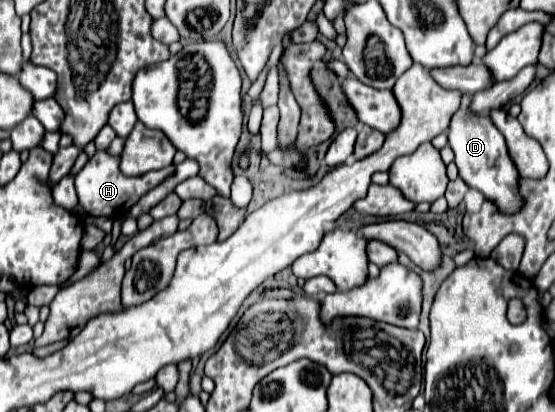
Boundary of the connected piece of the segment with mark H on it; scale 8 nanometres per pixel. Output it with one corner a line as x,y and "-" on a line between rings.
96,150
96,154
86,162
86,166
76,174
76,192
80,198
80,206
88,216
108,216
116,220
126,216
130,208
138,202
138,198
162,184
172,174
174,166
168,166
156,172
146,172
142,176
130,178
120,172
120,156
112,156
108,150

